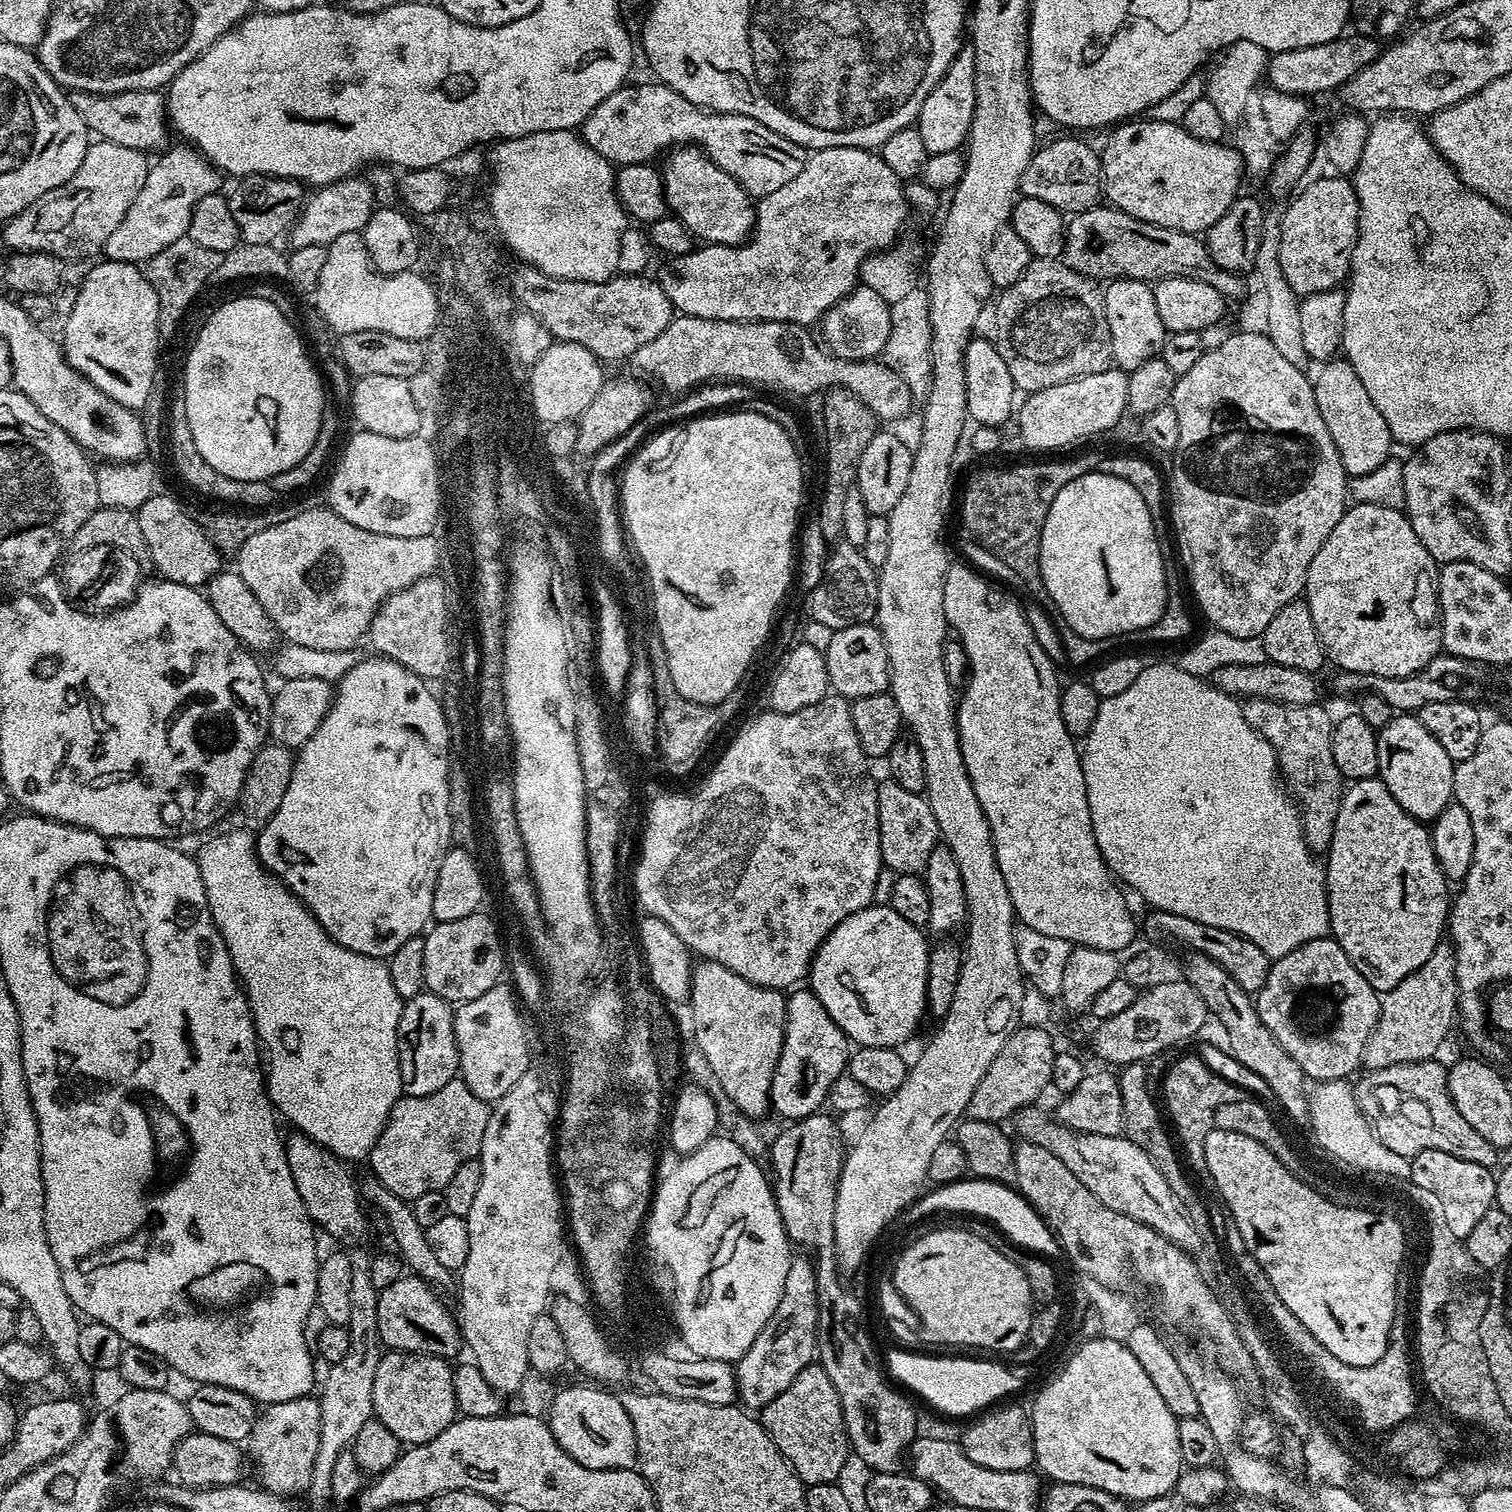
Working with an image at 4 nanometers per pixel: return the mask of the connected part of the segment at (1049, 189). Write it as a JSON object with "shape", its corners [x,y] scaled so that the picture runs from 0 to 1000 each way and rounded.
{"shape":[[[704,89],[702,93],[696,93],[694,95],[688,95],[685,101],[681,104],[681,110],[679,110],[679,115],[676,115],[674,126],[681,131],[687,131],[689,134],[697,136],[700,140],[711,142],[726,137],[729,132],[729,117],[728,116],[728,101],[725,101],[717,93],[711,93],[711,89]]]}

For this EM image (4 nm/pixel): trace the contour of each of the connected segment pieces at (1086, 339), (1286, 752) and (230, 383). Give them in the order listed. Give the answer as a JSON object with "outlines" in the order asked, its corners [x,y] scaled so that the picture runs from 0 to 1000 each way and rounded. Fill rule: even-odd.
{"outlines":[[[[683,171],[679,181],[671,189],[663,191],[658,198],[657,227],[675,260],[682,261],[736,243],[734,216],[731,216],[728,188],[711,180],[703,171]],[[675,204],[680,204],[675,212],[675,217],[673,212],[669,212]]],[[[826,460],[820,466],[821,475],[824,475],[824,478],[827,478],[827,480],[835,488],[837,488],[837,491],[840,491],[842,496],[844,497],[844,507],[851,523],[860,536],[860,546],[862,550],[865,562],[871,565],[876,565],[878,564],[881,556],[882,544],[885,541],[885,533],[889,527],[890,517],[885,509],[885,504],[882,504],[882,496],[880,496],[882,474],[878,474],[878,470],[873,468],[872,465],[866,467],[849,466],[834,460]]],[[[159,196],[157,198],[151,198],[141,205],[138,212],[133,217],[124,233],[124,239],[122,241],[122,257],[120,261],[123,266],[123,279],[126,279],[126,287],[128,287],[128,295],[131,295],[131,300],[144,311],[144,313],[149,313],[149,316],[157,316],[160,319],[178,318],[183,313],[197,308],[206,298],[210,290],[213,282],[214,271],[216,269],[216,254],[213,251],[212,244],[206,241],[198,222],[194,215],[190,212],[190,209],[180,198],[174,198],[172,196]]]]}

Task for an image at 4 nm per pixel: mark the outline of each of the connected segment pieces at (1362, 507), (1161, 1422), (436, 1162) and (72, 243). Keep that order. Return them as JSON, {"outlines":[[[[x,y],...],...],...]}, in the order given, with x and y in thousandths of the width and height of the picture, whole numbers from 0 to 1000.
{"outlines":[[[[895,333],[888,340],[885,348],[880,351],[880,356],[874,358],[874,364],[866,372],[862,394],[869,409],[876,433],[888,444],[900,444],[914,448],[930,448],[954,431],[952,399],[950,390],[951,372],[940,361],[935,348],[927,337],[911,333]]],[[[721,889],[709,899],[709,902],[704,907],[704,910],[701,911],[701,913],[699,913],[698,915],[694,916],[695,918],[688,917],[685,921],[685,923],[687,925],[687,929],[681,930],[684,962],[685,962],[684,968],[691,977],[692,977],[692,976],[694,976],[694,979],[700,981],[715,981],[716,983],[726,983],[726,985],[733,986],[734,988],[741,989],[741,991],[745,993],[763,992],[767,989],[772,989],[777,985],[782,972],[784,970],[784,967],[782,964],[782,956],[779,956],[779,943],[780,942],[780,940],[778,938],[776,935],[774,935],[771,927],[769,927],[769,924],[766,923],[766,919],[761,915],[761,911],[755,907],[755,903],[750,899],[750,897],[747,897],[743,894],[743,892],[738,891],[738,889]]],[[[304,713],[295,716],[292,721],[281,725],[265,724],[265,728],[258,734],[255,745],[250,753],[250,755],[243,763],[243,769],[246,769],[245,777],[267,794],[273,795],[279,790],[285,788],[294,788],[294,785],[300,779],[303,771],[309,767],[317,765],[319,753],[321,750],[321,745],[324,737],[323,728],[311,724],[311,718]]],[[[64,92],[59,95],[57,99],[57,104],[54,104],[54,110],[49,112],[49,118],[42,124],[28,128],[25,134],[20,134],[17,139],[15,139],[13,143],[9,143],[2,149],[3,161],[9,167],[11,167],[30,167],[37,169],[40,173],[45,172],[56,172],[58,169],[65,170],[69,166],[70,157],[78,152],[78,147],[83,144],[83,139],[86,139],[86,134],[91,131],[91,126],[97,120],[97,115],[99,110],[99,106],[96,101],[92,99],[86,99],[86,97],[78,97],[78,94]]]]}

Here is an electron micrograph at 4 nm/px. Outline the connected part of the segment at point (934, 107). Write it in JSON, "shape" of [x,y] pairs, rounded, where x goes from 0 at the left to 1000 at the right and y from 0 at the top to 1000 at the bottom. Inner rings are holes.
{"shape":[[[642,30],[636,31],[635,35],[628,41],[626,49],[612,62],[612,67],[610,67],[608,77],[604,84],[610,89],[610,94],[614,102],[631,101],[638,97],[640,87],[643,85],[643,76],[646,69],[644,60],[644,33]]]}

